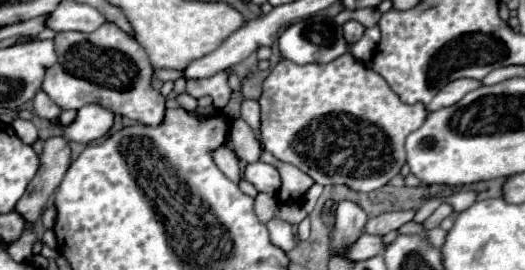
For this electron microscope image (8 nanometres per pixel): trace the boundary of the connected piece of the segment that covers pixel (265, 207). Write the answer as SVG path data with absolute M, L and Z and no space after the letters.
M265 192L257 194L257 198L255 198L255 212L257 212L257 216L259 216L259 220L263 224L267 224L273 218L273 210L275 210L277 202L279 202L277 194L265 194Z

